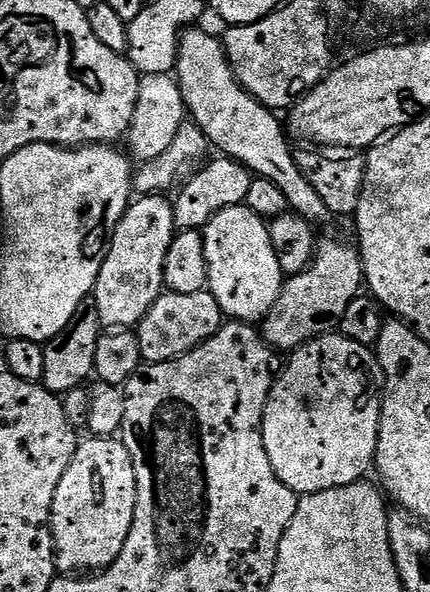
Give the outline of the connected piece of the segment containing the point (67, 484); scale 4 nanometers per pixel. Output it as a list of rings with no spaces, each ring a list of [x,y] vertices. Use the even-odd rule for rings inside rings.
[[[96,436],[79,443],[50,507],[54,563],[62,574],[101,572],[124,550],[136,510],[136,470],[121,439]]]

